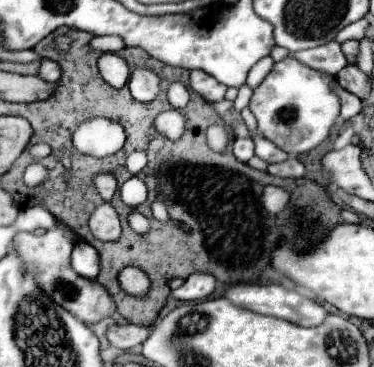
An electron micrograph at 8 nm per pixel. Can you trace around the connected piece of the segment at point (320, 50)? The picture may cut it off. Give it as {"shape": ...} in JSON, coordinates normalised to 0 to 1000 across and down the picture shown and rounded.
{"shape":[[[901,109],[874,114],[874,125],[848,125],[842,136],[805,136],[799,147],[783,147],[783,153],[799,158],[805,169],[816,169],[821,180],[832,180],[842,191],[864,191],[890,207],[928,180],[922,147]]]}

